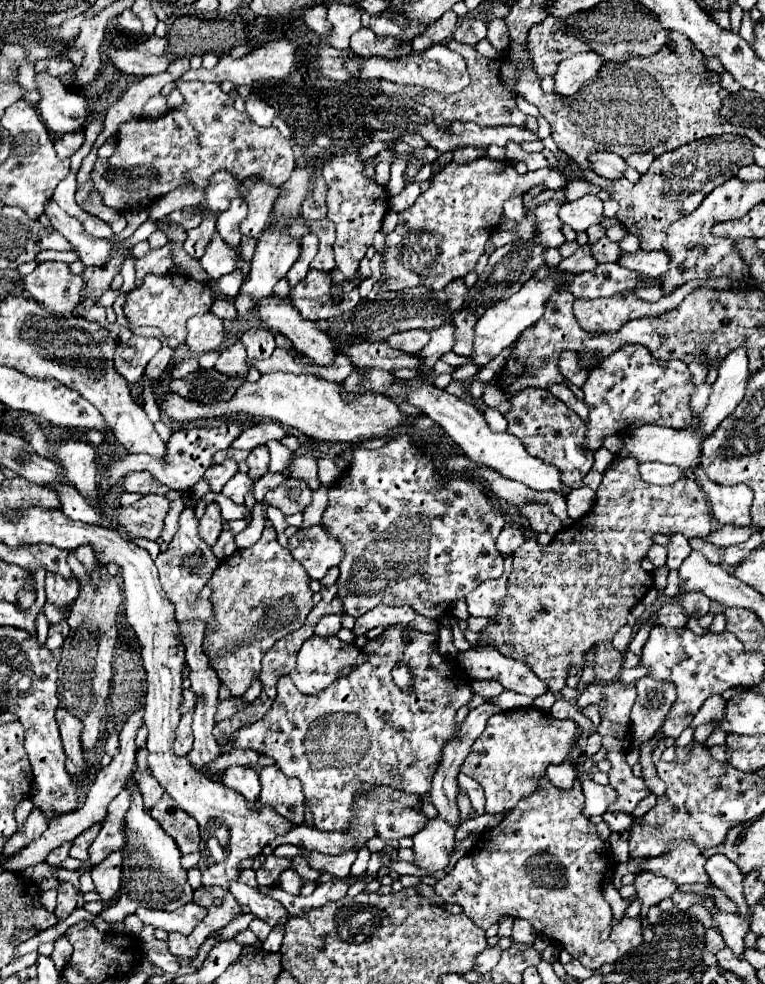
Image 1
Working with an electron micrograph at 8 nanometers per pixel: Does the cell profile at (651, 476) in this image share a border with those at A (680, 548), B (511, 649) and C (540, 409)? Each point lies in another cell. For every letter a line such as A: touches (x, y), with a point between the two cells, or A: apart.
A: apart
B: touches (653, 484)
C: apart

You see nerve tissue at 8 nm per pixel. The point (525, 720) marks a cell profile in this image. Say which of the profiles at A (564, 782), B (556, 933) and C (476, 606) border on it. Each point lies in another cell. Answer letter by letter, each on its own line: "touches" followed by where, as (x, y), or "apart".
A: touches (554, 764)
B: touches (529, 792)
C: apart

